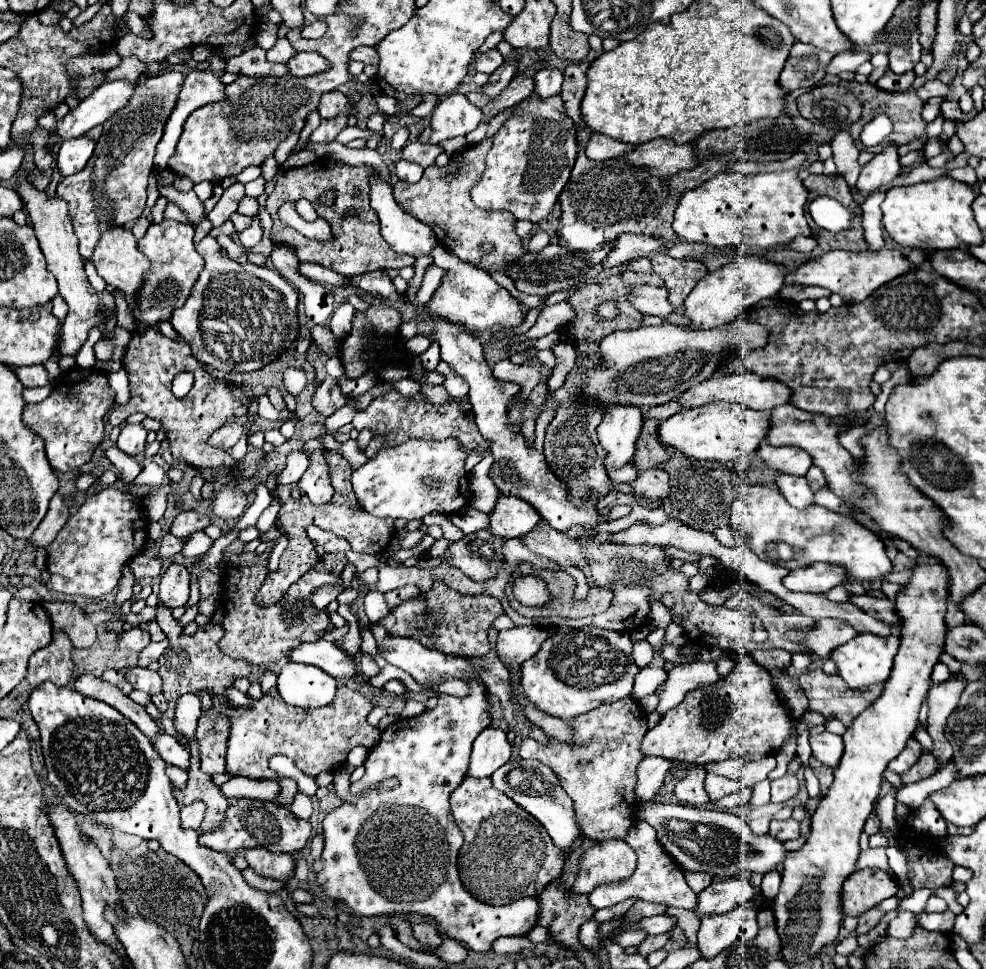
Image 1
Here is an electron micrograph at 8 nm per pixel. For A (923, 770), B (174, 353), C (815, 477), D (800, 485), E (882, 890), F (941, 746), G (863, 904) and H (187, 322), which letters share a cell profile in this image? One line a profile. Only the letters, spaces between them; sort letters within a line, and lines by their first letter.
A
B
C
D
E G
F
H

